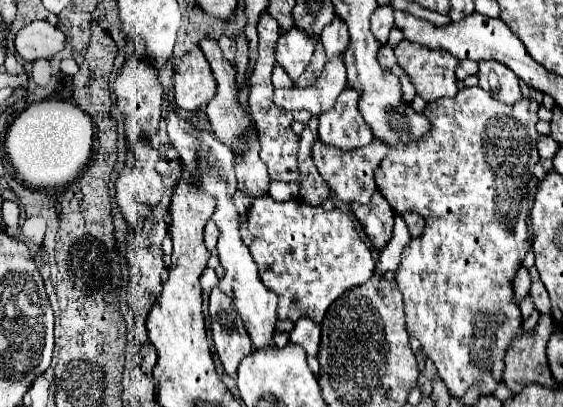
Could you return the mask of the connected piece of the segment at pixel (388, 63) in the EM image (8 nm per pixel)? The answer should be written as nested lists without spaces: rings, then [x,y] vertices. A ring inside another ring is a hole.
[[[383,45],[383,47],[379,49],[379,53],[377,53],[377,61],[379,61],[379,65],[381,65],[383,69],[393,69],[393,67],[397,65],[397,61],[395,61],[395,53],[393,53],[393,49],[391,49],[389,45]]]

